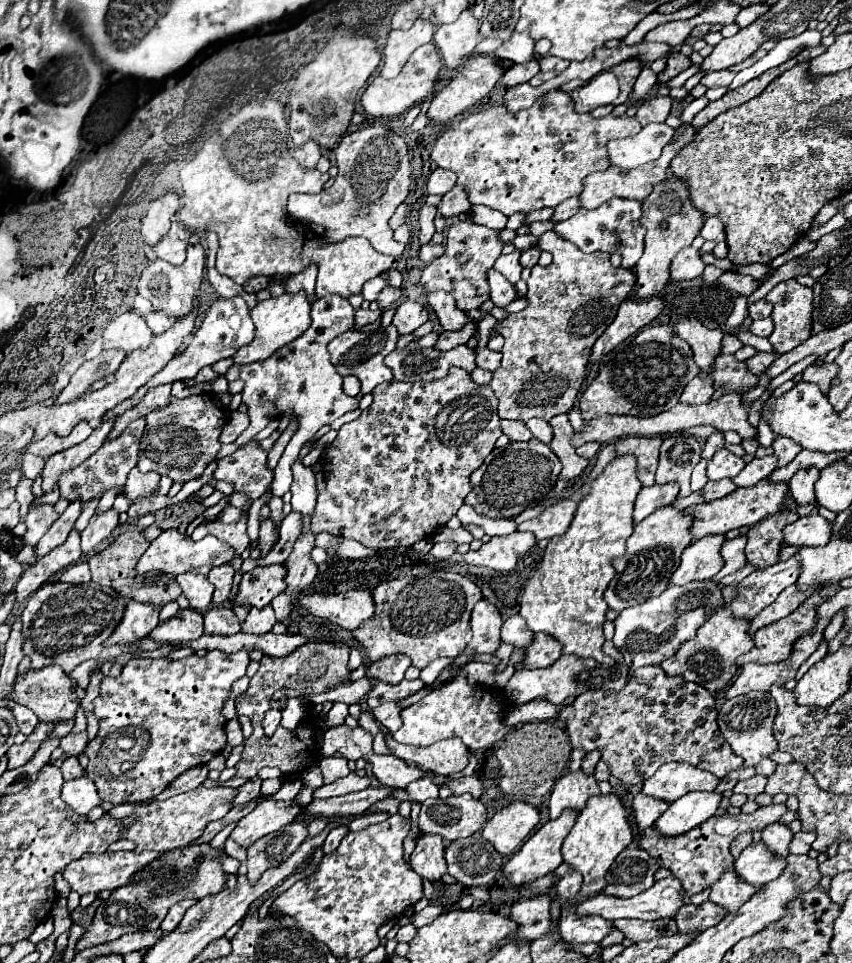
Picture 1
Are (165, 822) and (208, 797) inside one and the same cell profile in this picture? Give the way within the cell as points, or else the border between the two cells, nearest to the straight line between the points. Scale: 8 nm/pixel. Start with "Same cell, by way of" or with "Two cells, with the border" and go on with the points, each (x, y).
Same cell, by way of (174, 828), (192, 817)

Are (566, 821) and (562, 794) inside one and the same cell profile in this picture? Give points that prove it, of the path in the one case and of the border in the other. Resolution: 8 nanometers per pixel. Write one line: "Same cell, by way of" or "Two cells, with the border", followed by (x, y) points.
Two cells, with the border (550, 819), (559, 818), (560, 814), (566, 808), (573, 808), (574, 810), (577, 810), (579, 813)

